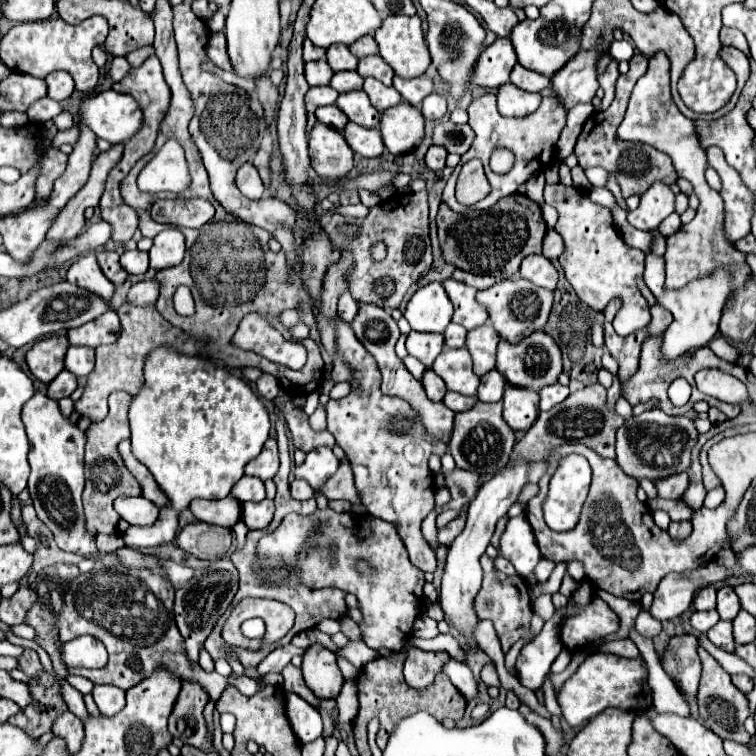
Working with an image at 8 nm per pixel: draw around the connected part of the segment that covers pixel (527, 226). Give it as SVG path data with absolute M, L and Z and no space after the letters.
M520 193L502 197L488 211L468 211L464 215L454 213L446 203L442 203L436 223L442 257L446 263L452 263L468 273L492 275L496 279L510 279L518 273L520 261L526 255L542 253L542 239L546 235L540 205Z

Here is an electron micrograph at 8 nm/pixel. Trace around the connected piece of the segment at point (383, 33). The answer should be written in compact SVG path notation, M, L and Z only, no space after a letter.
M390 15L374 35L380 57L400 77L420 77L428 65L430 55L424 43L422 21L418 15Z

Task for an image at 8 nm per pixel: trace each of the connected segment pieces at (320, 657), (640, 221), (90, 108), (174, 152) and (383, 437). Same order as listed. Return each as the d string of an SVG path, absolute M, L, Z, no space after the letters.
M320 645L308 647L302 661L304 683L318 699L336 699L344 677L336 665L336 655Z
M654 183L642 197L640 205L628 213L628 223L642 231L656 229L674 211L674 193L664 183Z
M112 89L80 101L78 117L100 139L114 143L128 141L140 129L140 107L124 93Z
M168 139L138 175L138 189L144 193L182 193L190 187L184 149L176 139Z
M336 317L332 325L336 329L336 353L344 363L348 363L358 391L350 391L350 395L344 399L330 399L326 403L328 431L336 437L336 443L348 455L362 505L370 515L396 523L398 535L406 545L412 565L424 573L434 573L436 553L422 537L420 523L434 509L434 477L428 469L428 457L432 453L442 455L446 445L438 439L432 439L432 443L424 439L426 431L410 403L398 397L382 395L378 365L356 339L350 323Z

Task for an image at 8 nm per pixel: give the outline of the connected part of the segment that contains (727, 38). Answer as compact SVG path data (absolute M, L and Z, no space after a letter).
M722 27L722 31L720 31L720 43L722 43L722 45L736 47L736 49L740 49L742 53L746 53L746 55L748 55L748 43L746 43L744 35L742 35L740 31L736 31L736 29Z

